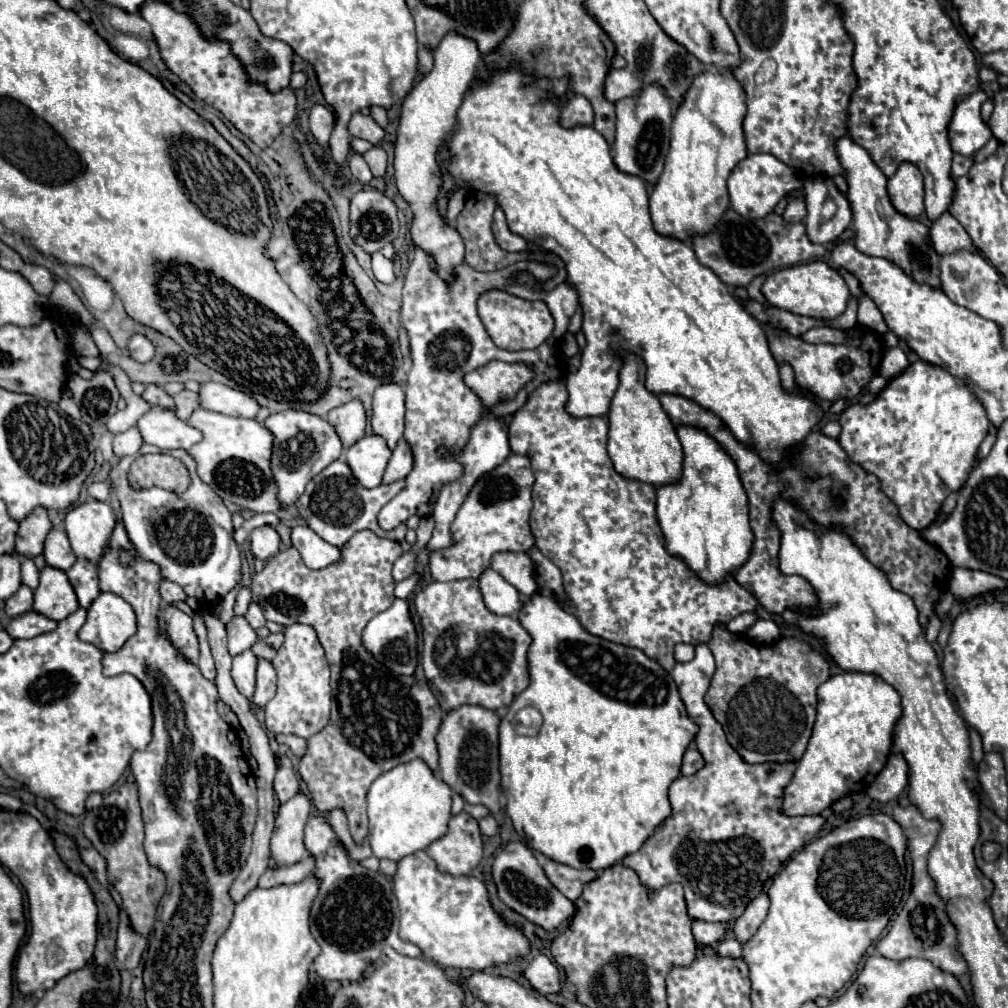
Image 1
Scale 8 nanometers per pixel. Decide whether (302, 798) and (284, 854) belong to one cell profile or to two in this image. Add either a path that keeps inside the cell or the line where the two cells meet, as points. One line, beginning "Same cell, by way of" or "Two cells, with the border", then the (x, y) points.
Same cell, by way of (288, 826)

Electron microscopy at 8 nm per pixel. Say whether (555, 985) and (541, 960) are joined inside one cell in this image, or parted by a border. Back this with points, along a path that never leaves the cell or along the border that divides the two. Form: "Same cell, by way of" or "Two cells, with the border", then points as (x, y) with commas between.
Same cell, by way of (549, 973)

